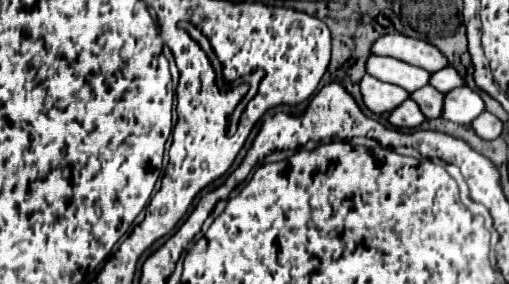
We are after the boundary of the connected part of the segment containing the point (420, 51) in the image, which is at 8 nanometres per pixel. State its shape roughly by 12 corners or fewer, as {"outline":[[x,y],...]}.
{"outline":[[388,34],[372,54],[392,56],[428,72],[448,66],[434,44]]}

